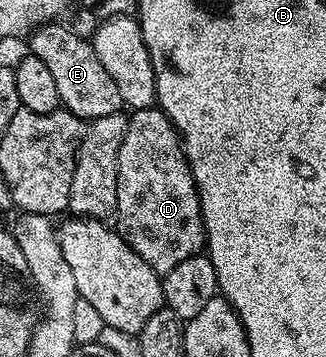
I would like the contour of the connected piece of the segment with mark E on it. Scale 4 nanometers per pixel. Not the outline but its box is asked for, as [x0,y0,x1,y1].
[28,21,123,120]

